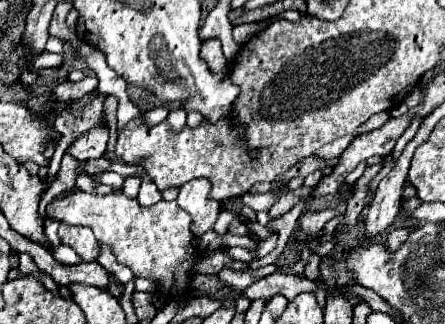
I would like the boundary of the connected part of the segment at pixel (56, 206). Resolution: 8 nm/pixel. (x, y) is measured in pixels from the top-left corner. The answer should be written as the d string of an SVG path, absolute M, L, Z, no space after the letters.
M71 188L71 190L65 190L59 196L55 196L53 202L47 204L45 212L47 212L47 218L59 220L59 222L65 222L71 226L89 226L99 242L105 242L113 248L119 264L129 266L137 276L153 278L155 282L159 282L163 294L187 296L191 292L191 270L199 258L199 250L195 250L195 246L191 246L191 236L193 236L189 230L191 216L185 210L181 210L177 206L177 202L161 200L149 208L143 208L143 206L139 206L137 200L127 198L123 192L111 192L111 194L99 196L99 194L87 194L79 188Z

